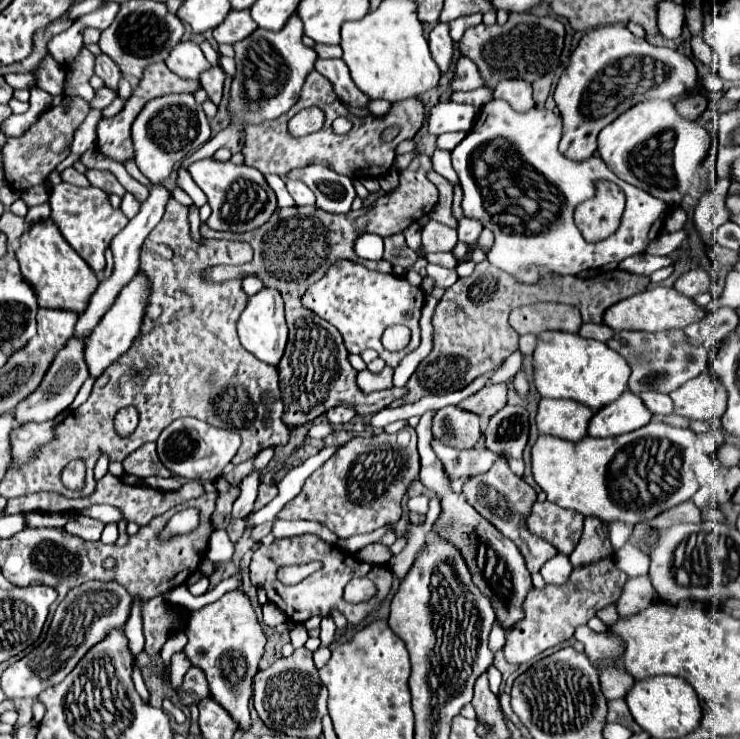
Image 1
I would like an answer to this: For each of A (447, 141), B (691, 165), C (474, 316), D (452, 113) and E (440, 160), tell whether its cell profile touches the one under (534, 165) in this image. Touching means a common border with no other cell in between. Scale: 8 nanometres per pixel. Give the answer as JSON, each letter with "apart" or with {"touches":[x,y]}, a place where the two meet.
{"A":{"touches":[461,141]},"B":{"touches":[631,183]},"C":{"touches":[525,281]},"D":{"touches":[475,121]},"E":{"touches":[453,167]}}

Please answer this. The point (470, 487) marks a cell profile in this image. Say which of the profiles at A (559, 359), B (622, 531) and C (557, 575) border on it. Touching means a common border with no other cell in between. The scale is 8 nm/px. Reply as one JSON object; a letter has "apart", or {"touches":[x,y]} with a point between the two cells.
{"A":"apart","B":"apart","C":{"touches":[546,561]}}

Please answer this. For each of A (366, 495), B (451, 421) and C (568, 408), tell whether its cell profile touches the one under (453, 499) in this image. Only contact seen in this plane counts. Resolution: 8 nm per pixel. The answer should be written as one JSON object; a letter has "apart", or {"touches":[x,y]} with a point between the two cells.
{"A":{"touches":[418,451]},"B":{"touches":[431,425]},"C":"apart"}

